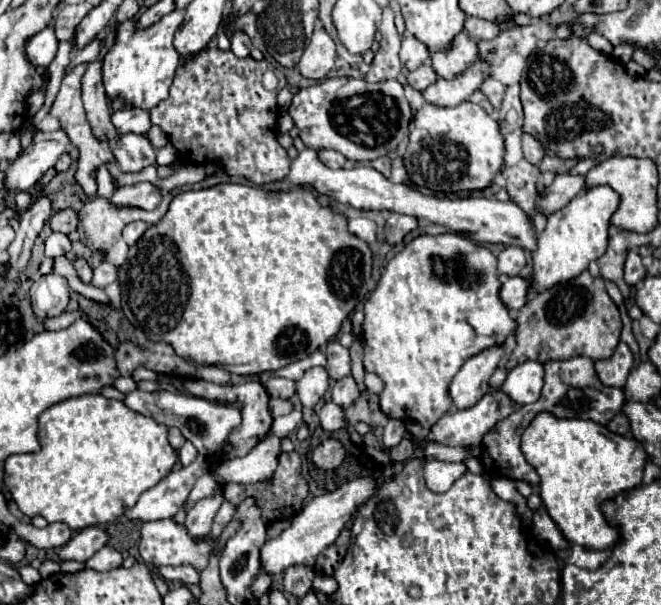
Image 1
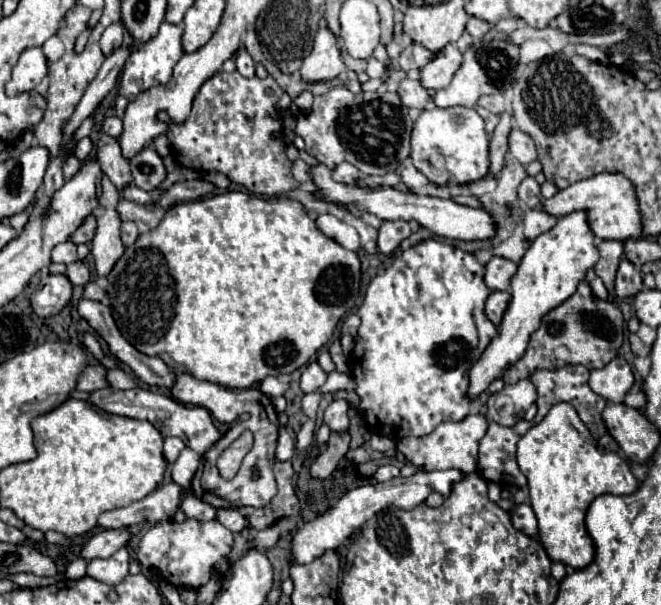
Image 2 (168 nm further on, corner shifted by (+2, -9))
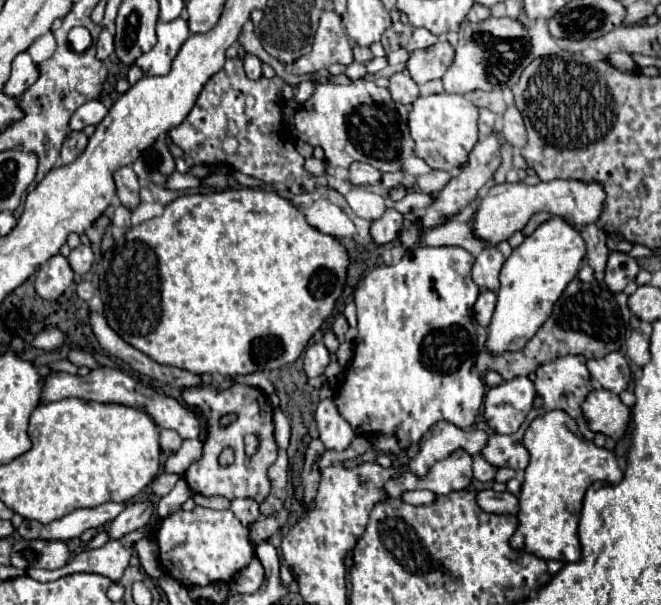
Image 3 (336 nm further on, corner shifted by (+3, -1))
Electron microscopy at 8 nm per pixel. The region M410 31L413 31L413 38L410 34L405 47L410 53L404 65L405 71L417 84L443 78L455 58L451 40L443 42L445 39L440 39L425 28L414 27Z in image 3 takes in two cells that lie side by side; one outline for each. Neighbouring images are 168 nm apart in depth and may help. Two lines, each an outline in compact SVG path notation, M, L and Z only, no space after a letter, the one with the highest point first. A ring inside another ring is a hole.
M411 28L410 31L413 31L413 38L411 38L411 34L407 40L406 50L408 53L414 52L414 50L428 48L429 46L433 46L437 41L440 40L435 34L432 34L430 30L425 28Z
M440 39L433 46L414 50L404 65L404 69L417 84L427 84L431 80L443 78L451 66L455 52L451 40Z

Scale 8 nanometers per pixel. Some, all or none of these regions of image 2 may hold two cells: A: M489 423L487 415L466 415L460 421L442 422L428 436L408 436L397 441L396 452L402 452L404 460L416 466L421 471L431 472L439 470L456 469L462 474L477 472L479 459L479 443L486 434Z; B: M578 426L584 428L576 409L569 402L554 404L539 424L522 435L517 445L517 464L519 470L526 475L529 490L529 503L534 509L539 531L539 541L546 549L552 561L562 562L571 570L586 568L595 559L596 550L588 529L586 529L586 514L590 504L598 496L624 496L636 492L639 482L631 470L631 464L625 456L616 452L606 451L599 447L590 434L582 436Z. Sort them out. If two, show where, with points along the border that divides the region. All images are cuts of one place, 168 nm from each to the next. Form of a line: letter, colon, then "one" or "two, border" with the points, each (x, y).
A: one
B: one

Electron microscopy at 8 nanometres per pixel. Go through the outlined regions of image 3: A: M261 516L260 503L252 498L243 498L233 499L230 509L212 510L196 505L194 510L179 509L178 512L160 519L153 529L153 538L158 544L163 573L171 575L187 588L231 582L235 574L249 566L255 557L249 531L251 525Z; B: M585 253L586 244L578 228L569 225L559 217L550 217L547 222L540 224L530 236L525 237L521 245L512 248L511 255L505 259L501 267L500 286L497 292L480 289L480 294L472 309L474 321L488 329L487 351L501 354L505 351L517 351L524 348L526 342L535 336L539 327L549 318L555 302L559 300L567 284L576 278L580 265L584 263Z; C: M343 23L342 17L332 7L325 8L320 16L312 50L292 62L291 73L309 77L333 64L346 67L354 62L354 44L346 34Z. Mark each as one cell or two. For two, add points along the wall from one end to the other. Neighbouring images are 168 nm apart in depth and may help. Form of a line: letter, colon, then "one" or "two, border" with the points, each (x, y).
A: two, border (230, 508), (230, 511), (240, 522), (244, 526), (247, 525), (249, 527)
B: two, border (496, 292), (495, 305), (487, 326), (488, 328)
C: one

